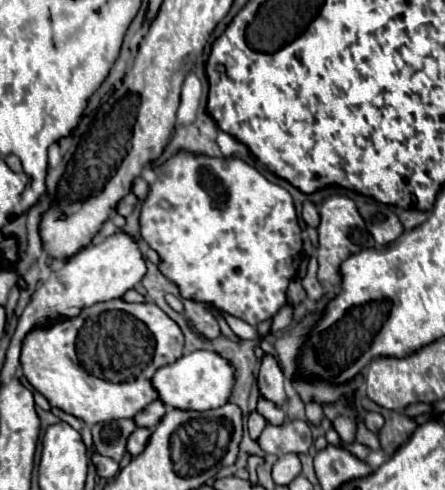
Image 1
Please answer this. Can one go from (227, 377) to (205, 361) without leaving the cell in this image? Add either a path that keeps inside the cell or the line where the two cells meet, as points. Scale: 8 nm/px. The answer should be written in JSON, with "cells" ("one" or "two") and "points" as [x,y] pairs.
{"cells":"one","points":[[217,377]]}

